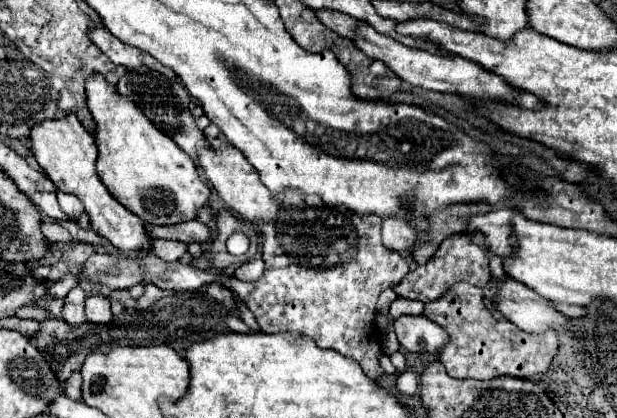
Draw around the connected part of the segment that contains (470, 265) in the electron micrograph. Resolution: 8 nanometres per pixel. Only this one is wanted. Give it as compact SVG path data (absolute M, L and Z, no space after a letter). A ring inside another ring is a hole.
M450 235L440 243L438 251L424 265L418 265L398 285L392 285L392 291L398 297L430 303L434 299L440 299L454 283L460 283L460 281L468 281L476 287L486 287L486 283L490 281L488 259L478 245L470 243L470 239L466 235Z

